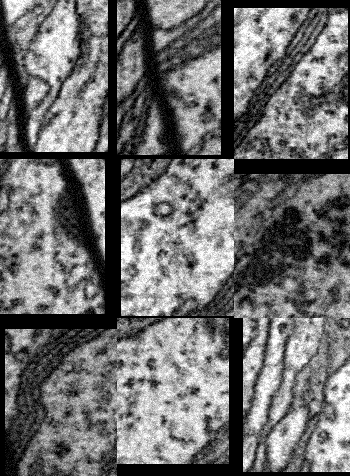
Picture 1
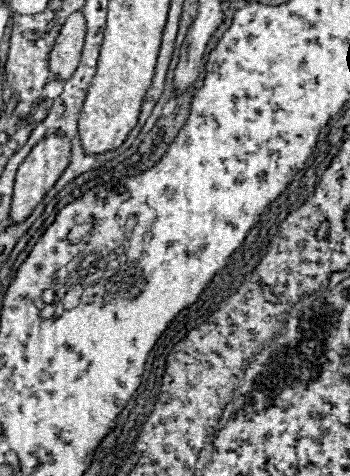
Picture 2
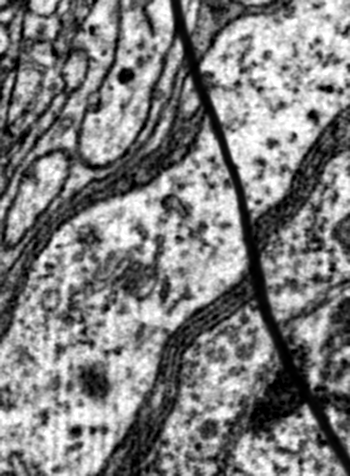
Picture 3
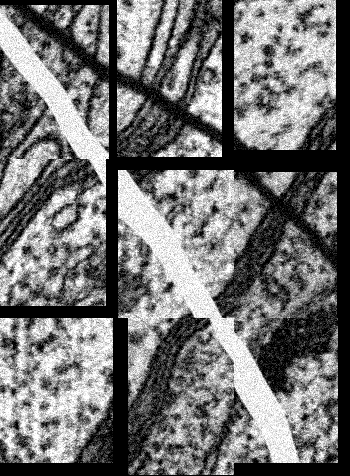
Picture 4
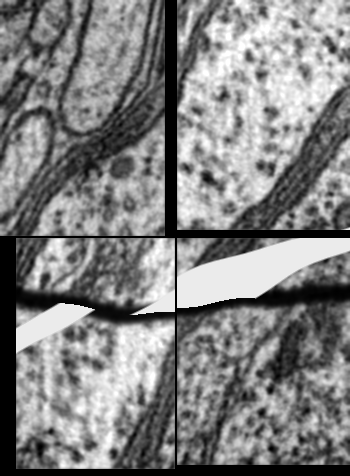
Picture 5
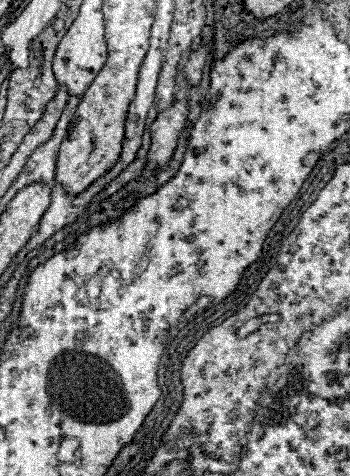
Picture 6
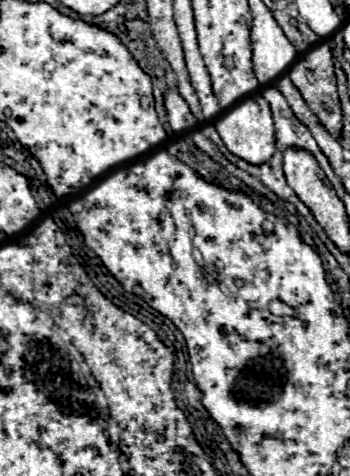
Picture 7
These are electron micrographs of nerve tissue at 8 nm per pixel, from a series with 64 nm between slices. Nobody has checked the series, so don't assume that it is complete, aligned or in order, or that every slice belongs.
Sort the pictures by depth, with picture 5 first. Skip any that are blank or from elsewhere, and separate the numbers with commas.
5, 2, 4, 3, 7, 1, 6

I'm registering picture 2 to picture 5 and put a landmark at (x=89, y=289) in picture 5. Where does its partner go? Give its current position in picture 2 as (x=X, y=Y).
(x=80, y=282)

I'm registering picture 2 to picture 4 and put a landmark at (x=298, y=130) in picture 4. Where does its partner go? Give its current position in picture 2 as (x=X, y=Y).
(x=307, y=138)

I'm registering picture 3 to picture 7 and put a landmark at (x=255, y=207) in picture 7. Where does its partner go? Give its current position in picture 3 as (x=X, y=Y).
(x=95, y=215)

